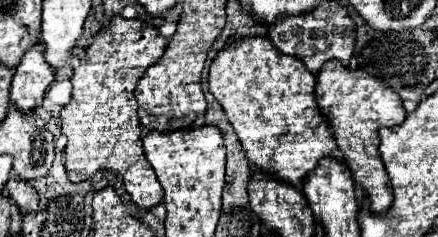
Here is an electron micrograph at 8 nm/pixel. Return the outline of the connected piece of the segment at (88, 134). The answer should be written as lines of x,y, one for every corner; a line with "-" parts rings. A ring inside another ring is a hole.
114,16
108,28
94,36
86,48
86,58
74,70
72,98
60,112
60,130
68,138
64,166
70,182
84,182
100,170
110,170
122,176
136,206
150,210
162,202
162,186
142,152
134,90
144,72
162,58
166,44
154,26
122,16

